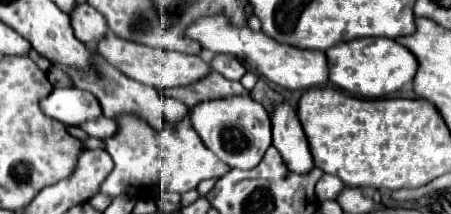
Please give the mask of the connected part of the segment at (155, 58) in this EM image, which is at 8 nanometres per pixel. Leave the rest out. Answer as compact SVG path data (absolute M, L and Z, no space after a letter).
M109 32L103 36L103 40L97 42L95 52L105 58L109 64L119 68L125 76L131 76L133 80L139 80L143 84L151 84L155 88L173 88L173 86L185 86L191 84L211 72L209 64L203 62L199 56L193 54L183 54L183 52L173 52L173 50L161 50L161 48L151 48L143 44L135 44L129 40L123 40Z

